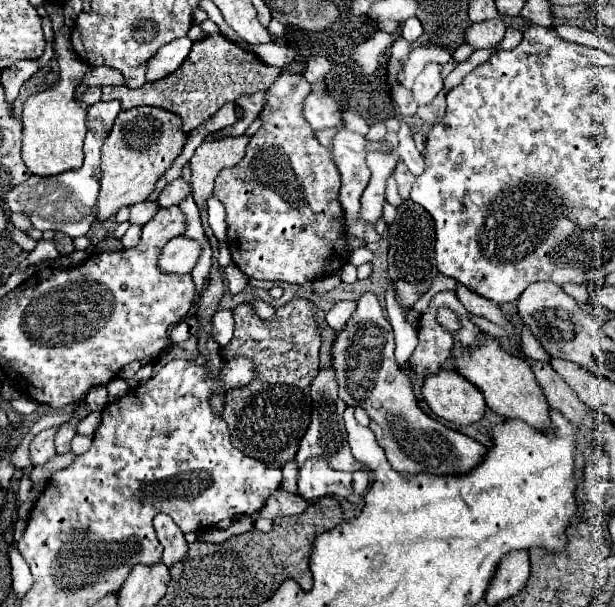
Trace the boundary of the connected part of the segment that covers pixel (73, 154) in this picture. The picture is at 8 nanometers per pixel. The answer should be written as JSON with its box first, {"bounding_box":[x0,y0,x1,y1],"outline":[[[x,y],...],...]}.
{"bounding_box":[22,26,88,176],"outline":[[[62,26],[56,32],[54,48],[56,48],[58,66],[60,66],[58,84],[50,90],[30,96],[24,102],[24,110],[22,110],[22,124],[24,124],[24,128],[22,128],[22,134],[24,134],[22,160],[24,160],[26,168],[38,176],[52,176],[52,174],[60,174],[66,170],[78,170],[84,162],[82,142],[86,136],[86,124],[84,124],[86,110],[76,100],[74,92],[76,92],[78,78],[84,76],[88,66],[76,56],[74,50],[70,50],[72,46],[70,46],[68,26]]]}

